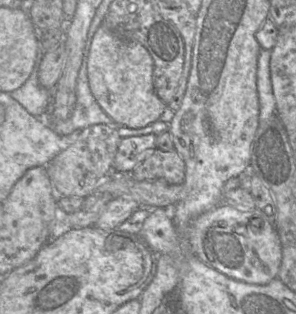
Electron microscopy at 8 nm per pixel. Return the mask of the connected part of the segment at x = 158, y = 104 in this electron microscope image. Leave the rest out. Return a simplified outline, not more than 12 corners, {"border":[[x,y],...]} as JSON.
{"border":[[105,24],[88,83],[114,122],[139,129],[167,104],[142,44]]}

